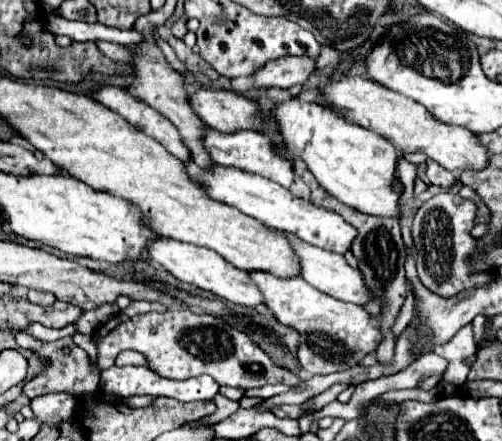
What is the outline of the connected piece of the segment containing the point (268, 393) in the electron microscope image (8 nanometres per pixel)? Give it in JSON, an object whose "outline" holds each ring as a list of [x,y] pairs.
{"outline":[[[277,383],[277,385],[265,385],[265,387],[261,387],[261,389],[249,389],[249,391],[245,391],[245,395],[247,397],[273,397],[273,395],[279,395],[279,393],[285,393],[287,389],[291,389],[291,387],[287,387],[287,385],[283,385],[283,383]]]}

